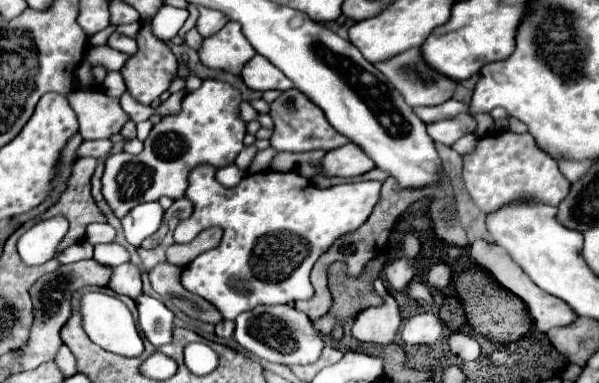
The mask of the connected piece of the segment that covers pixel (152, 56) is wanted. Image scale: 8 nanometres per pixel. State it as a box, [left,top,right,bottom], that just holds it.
[120,20,178,106]

